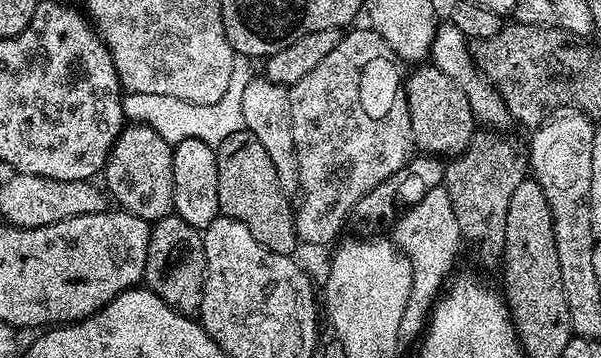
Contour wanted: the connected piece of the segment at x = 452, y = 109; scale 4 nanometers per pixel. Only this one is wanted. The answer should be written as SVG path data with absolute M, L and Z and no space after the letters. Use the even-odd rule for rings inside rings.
M423 62L412 67L405 80L407 105L411 133L416 149L420 153L440 158L454 158L463 153L475 137L477 119L470 108L469 99L448 74L435 68L431 62Z

